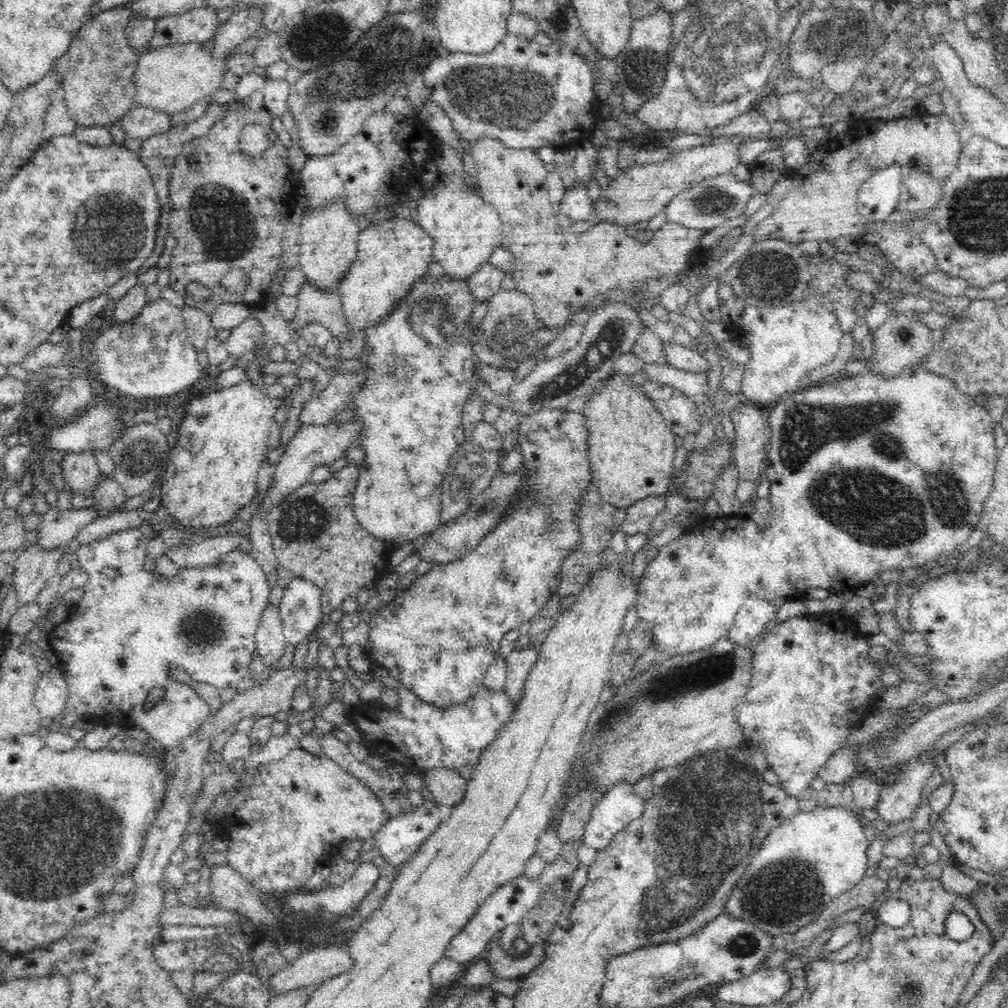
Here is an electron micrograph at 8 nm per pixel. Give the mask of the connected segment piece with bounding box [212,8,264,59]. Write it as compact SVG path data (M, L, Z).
M244 8L221 23L212 40L212 57L224 59L247 38L256 36L258 30L263 29L263 16L261 8Z

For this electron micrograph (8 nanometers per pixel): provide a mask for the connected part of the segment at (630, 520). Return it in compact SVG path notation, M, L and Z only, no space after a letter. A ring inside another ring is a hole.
M648 495L627 508L627 514L619 530L628 535L644 534L660 512L666 508L666 495Z

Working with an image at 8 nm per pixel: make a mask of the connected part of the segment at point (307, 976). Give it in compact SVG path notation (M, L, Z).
M343 948L302 949L297 959L288 961L267 980L267 989L275 996L287 994L296 988L323 982L352 967L352 957Z

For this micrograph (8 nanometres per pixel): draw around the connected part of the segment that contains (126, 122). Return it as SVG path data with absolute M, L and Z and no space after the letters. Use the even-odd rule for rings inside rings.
M136 104L116 124L125 130L126 136L143 140L172 130L175 126L172 119L167 113Z

